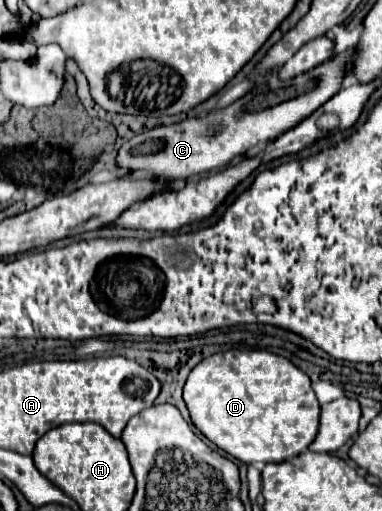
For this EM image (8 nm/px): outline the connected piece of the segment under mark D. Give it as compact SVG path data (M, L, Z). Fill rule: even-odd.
M233 348L201 360L185 382L183 400L189 408L193 424L215 446L247 464L283 462L293 458L307 450L319 430L319 402L309 376L295 368L287 358L259 348Z

